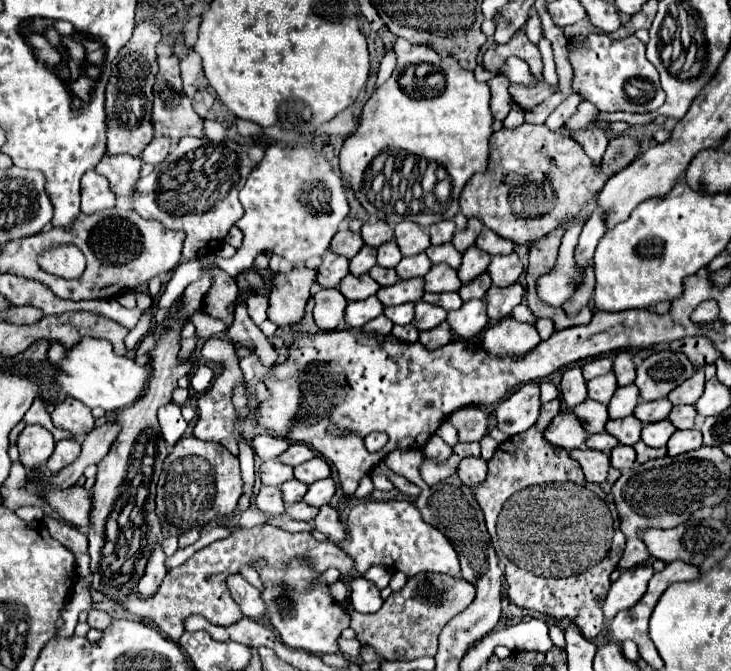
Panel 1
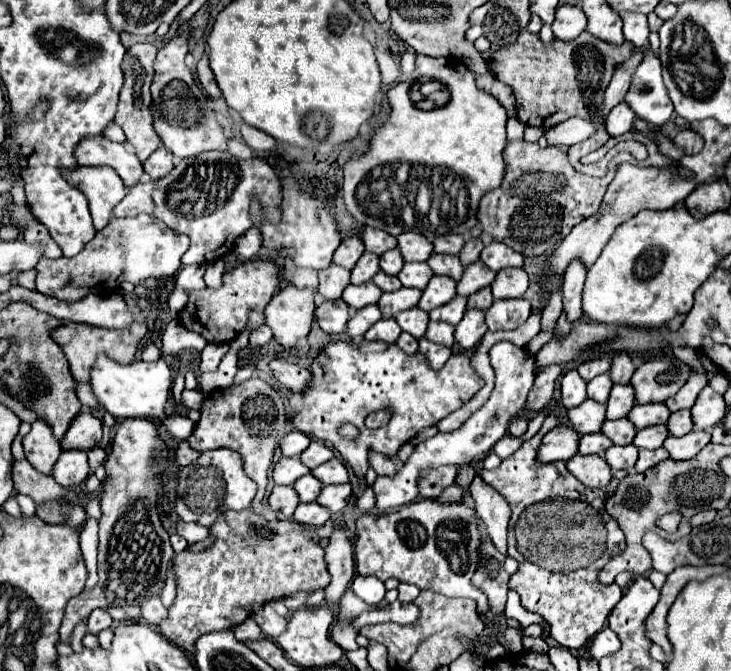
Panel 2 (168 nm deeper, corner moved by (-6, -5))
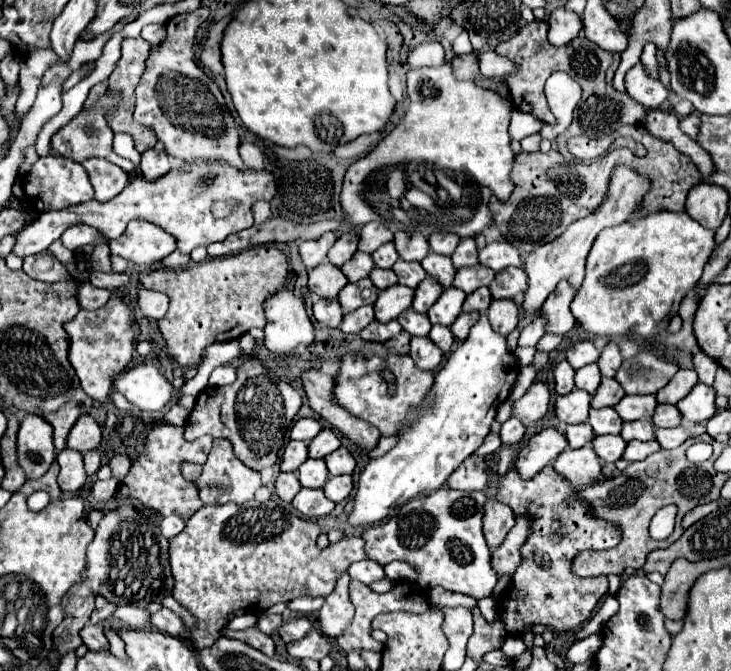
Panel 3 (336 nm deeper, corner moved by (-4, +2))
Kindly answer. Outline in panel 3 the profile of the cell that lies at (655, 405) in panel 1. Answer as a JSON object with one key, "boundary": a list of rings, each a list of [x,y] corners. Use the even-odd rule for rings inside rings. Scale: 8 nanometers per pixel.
{"boundary":[[[653,394],[647,396],[623,396],[617,406],[613,406],[617,414],[625,422],[633,420],[651,420],[655,408],[657,408],[657,398]]]}

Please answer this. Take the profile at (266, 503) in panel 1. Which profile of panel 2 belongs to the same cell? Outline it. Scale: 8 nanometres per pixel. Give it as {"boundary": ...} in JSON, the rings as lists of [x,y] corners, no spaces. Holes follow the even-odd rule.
{"boundary":[[[273,487],[269,495],[269,507],[285,519],[293,519],[293,511],[299,505],[299,497],[293,487]]]}

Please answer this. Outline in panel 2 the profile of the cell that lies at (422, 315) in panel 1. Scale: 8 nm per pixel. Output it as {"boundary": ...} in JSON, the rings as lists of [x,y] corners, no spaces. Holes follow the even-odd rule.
{"boundary":[[[429,321],[429,327],[427,327],[427,333],[425,337],[429,341],[435,341],[435,343],[441,343],[441,345],[453,345],[453,325],[449,323],[437,323],[437,321]]]}

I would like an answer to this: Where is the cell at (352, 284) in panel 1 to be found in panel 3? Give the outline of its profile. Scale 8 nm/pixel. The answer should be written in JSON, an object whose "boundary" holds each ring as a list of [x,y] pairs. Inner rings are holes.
{"boundary":[[[369,278],[365,280],[359,280],[355,284],[347,284],[341,294],[337,296],[343,312],[353,312],[357,310],[359,306],[365,306],[365,304],[375,304],[377,300],[377,288],[373,286],[373,282]]]}

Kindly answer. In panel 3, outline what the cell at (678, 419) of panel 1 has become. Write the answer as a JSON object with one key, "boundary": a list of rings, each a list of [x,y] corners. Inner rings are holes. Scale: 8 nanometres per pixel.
{"boundary":[[[659,404],[653,418],[651,418],[655,428],[673,428],[681,422],[681,414],[677,410],[677,406],[671,404]]]}

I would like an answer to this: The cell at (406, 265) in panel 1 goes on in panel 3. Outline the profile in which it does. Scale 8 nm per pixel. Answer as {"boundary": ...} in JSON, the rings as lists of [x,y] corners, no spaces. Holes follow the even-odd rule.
{"boundary":[[[397,260],[393,266],[393,272],[399,278],[399,284],[409,286],[409,288],[417,288],[419,282],[427,276],[425,270],[421,268],[421,264],[417,262],[405,262],[405,260]]]}

